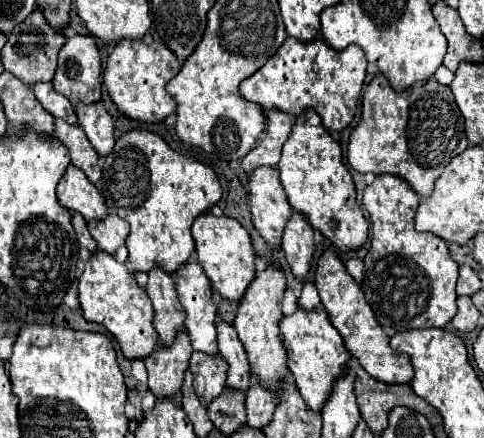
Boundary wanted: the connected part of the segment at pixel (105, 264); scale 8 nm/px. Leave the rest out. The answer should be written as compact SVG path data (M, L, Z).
M95 251L91 261L85 265L83 275L79 277L79 303L83 317L87 321L95 321L105 325L115 339L127 359L145 359L157 345L159 335L153 329L153 307L145 293L139 287L137 279L129 273L127 265L121 265L115 255Z

